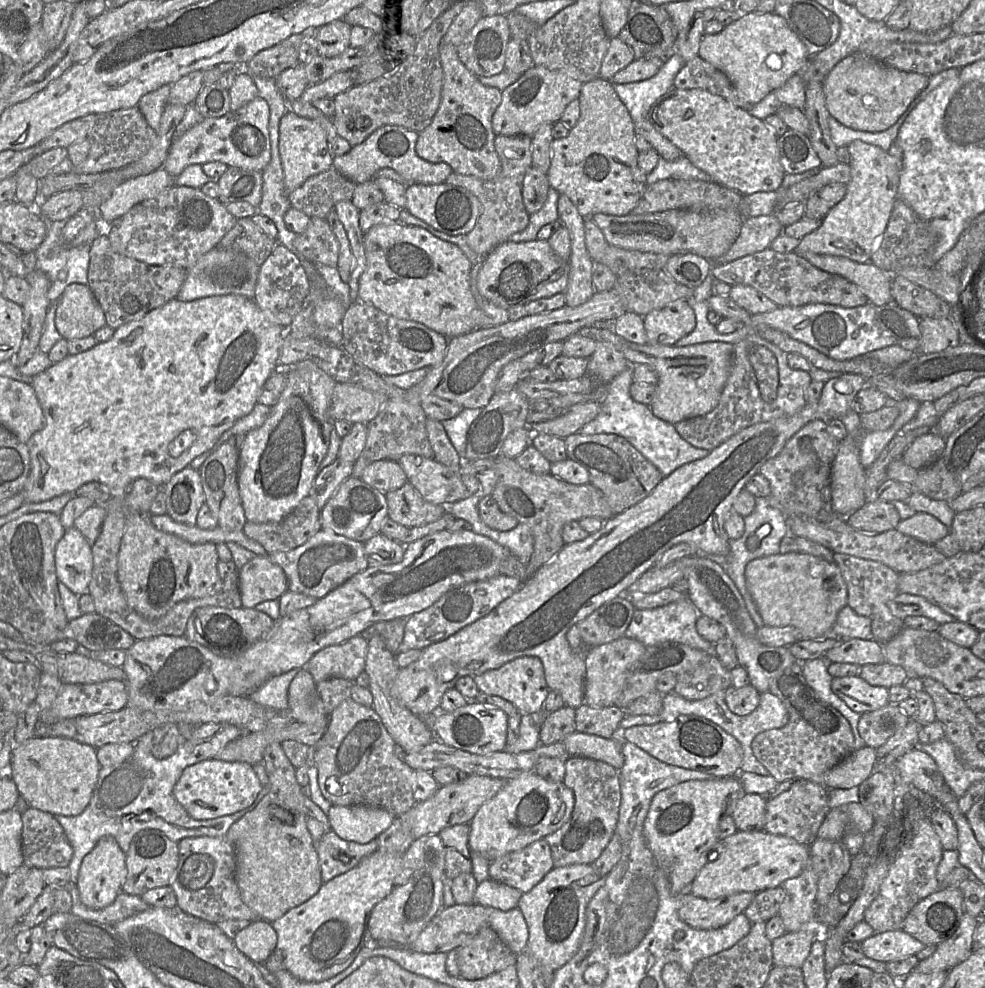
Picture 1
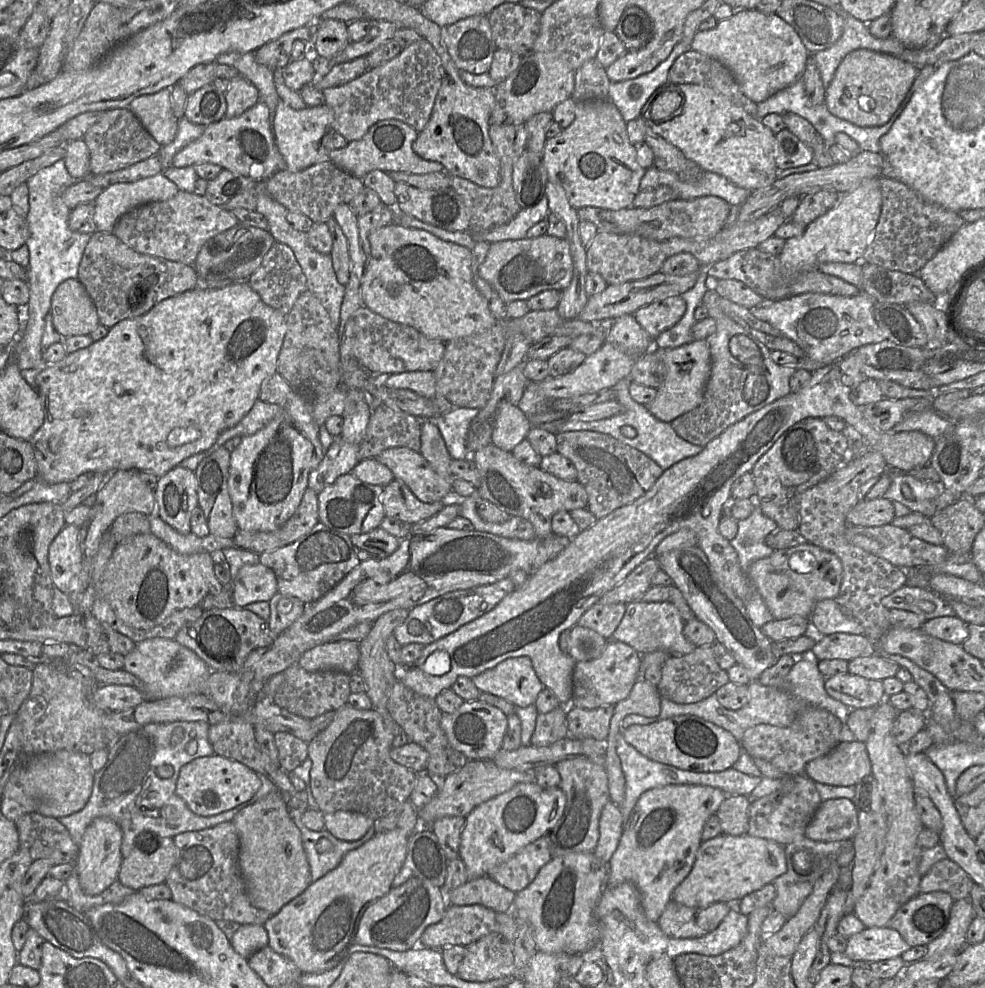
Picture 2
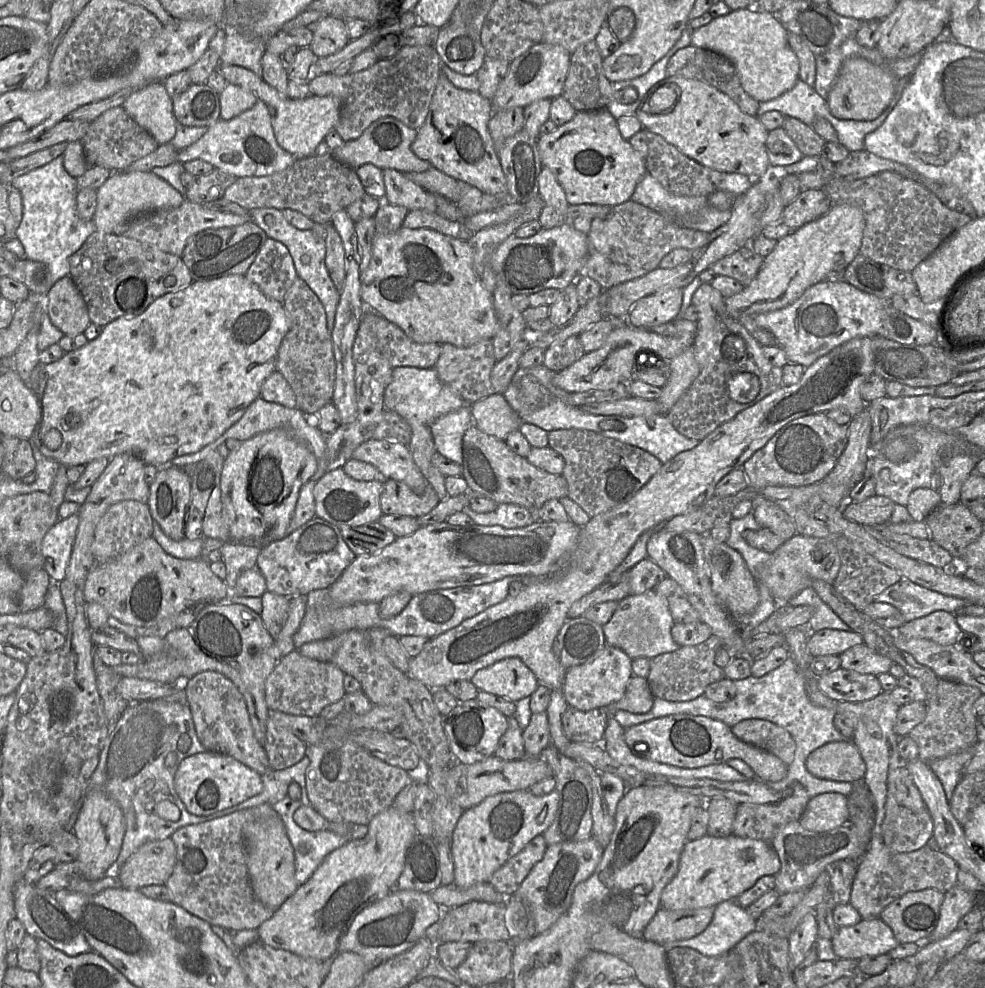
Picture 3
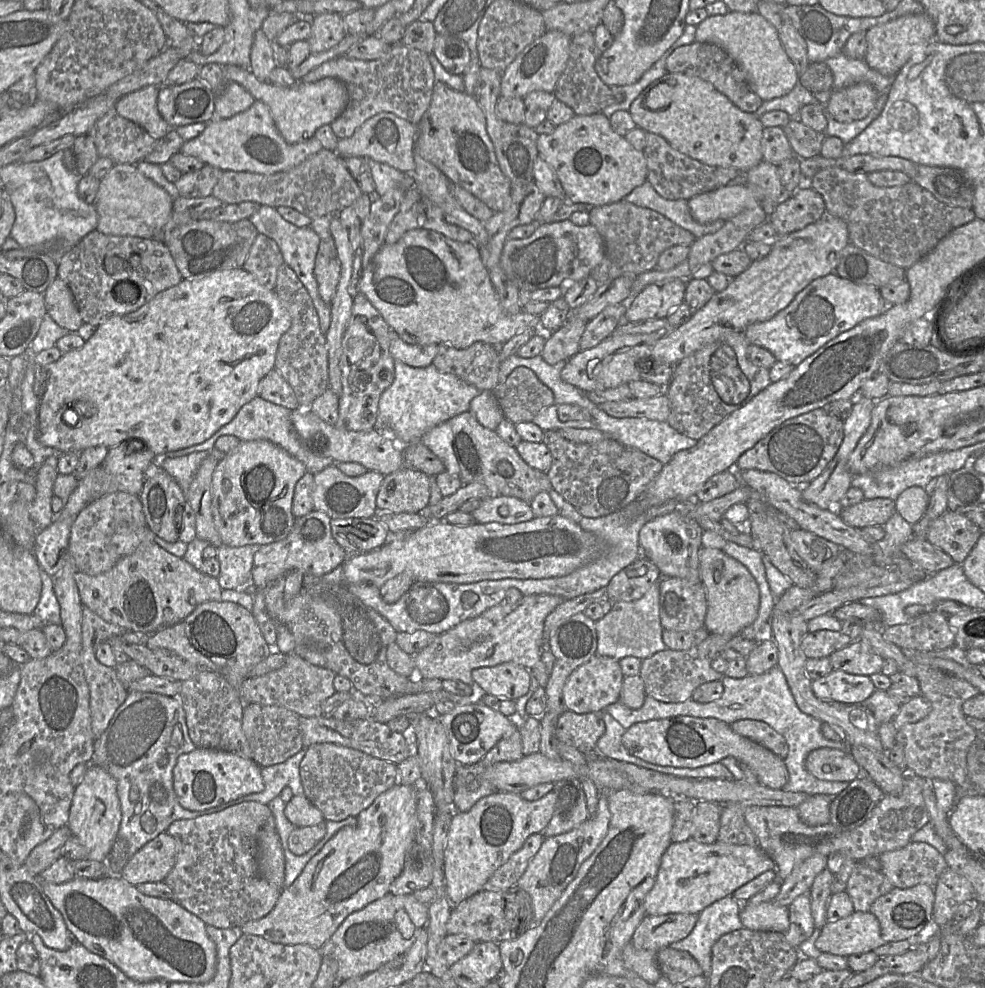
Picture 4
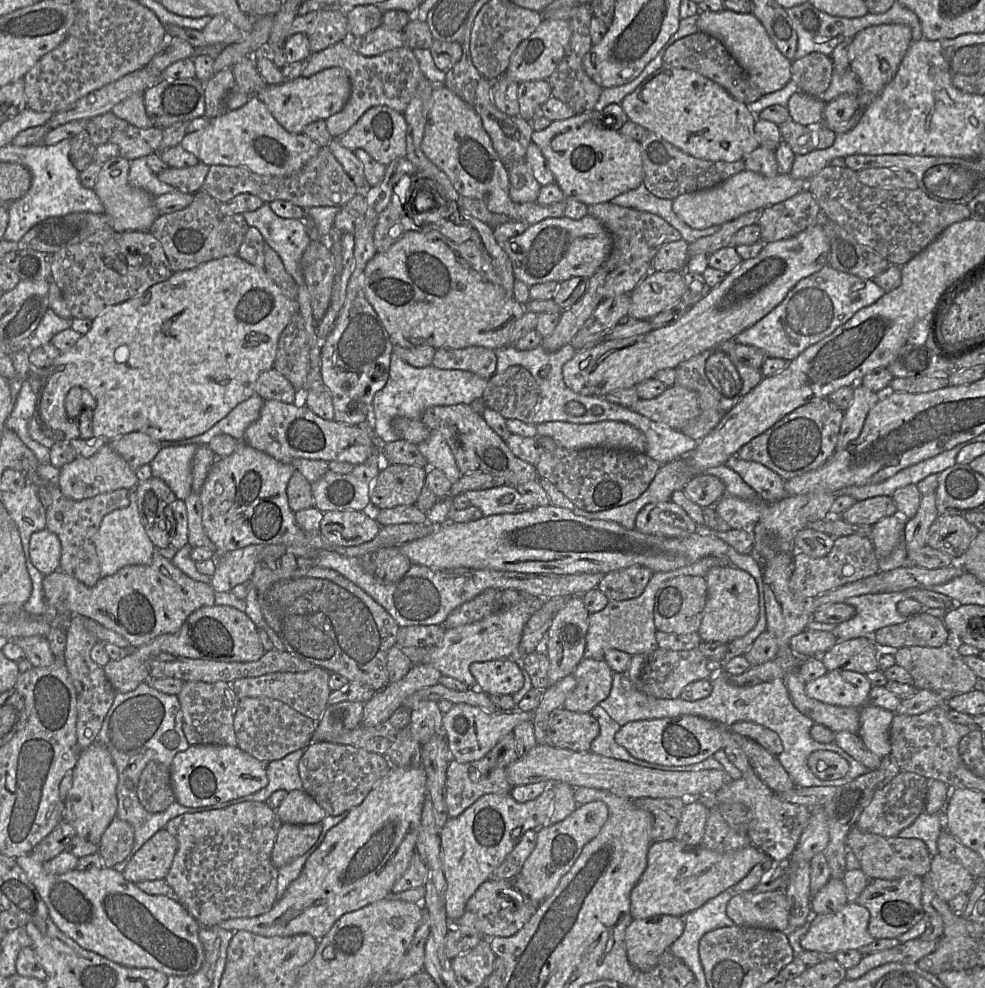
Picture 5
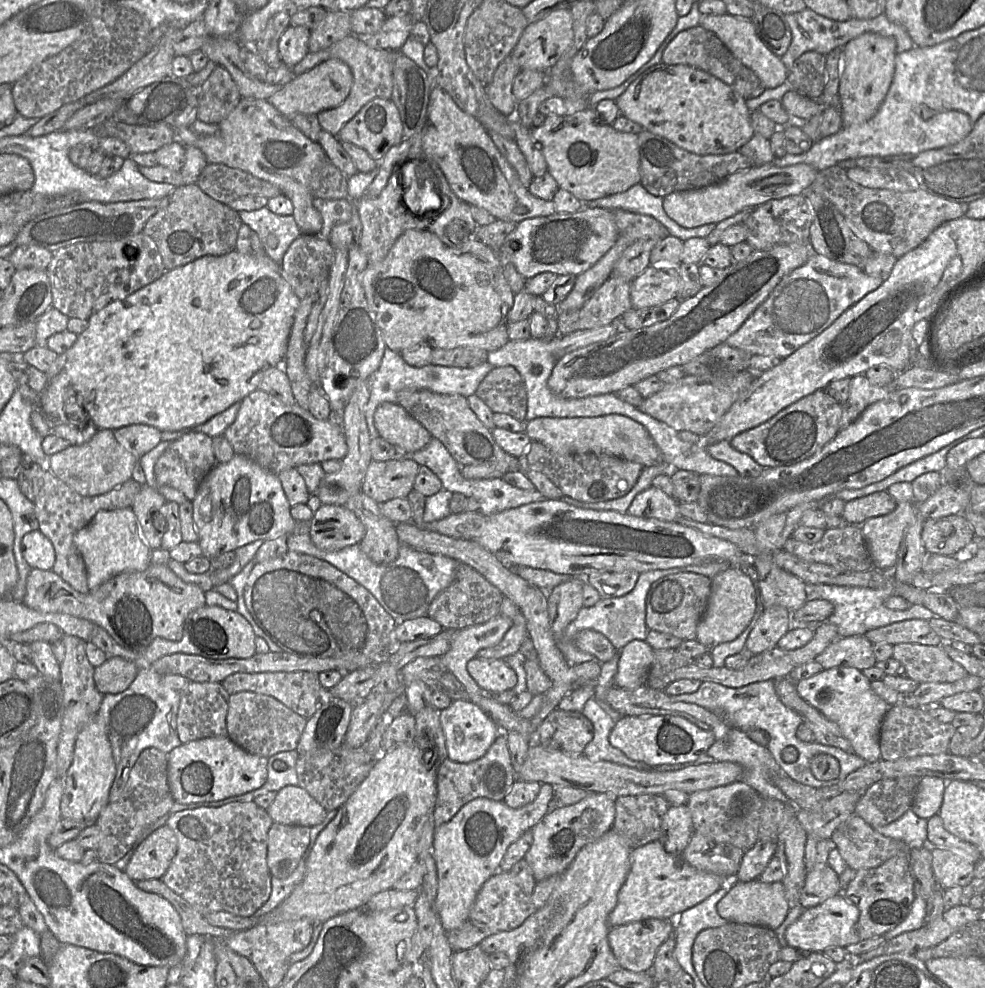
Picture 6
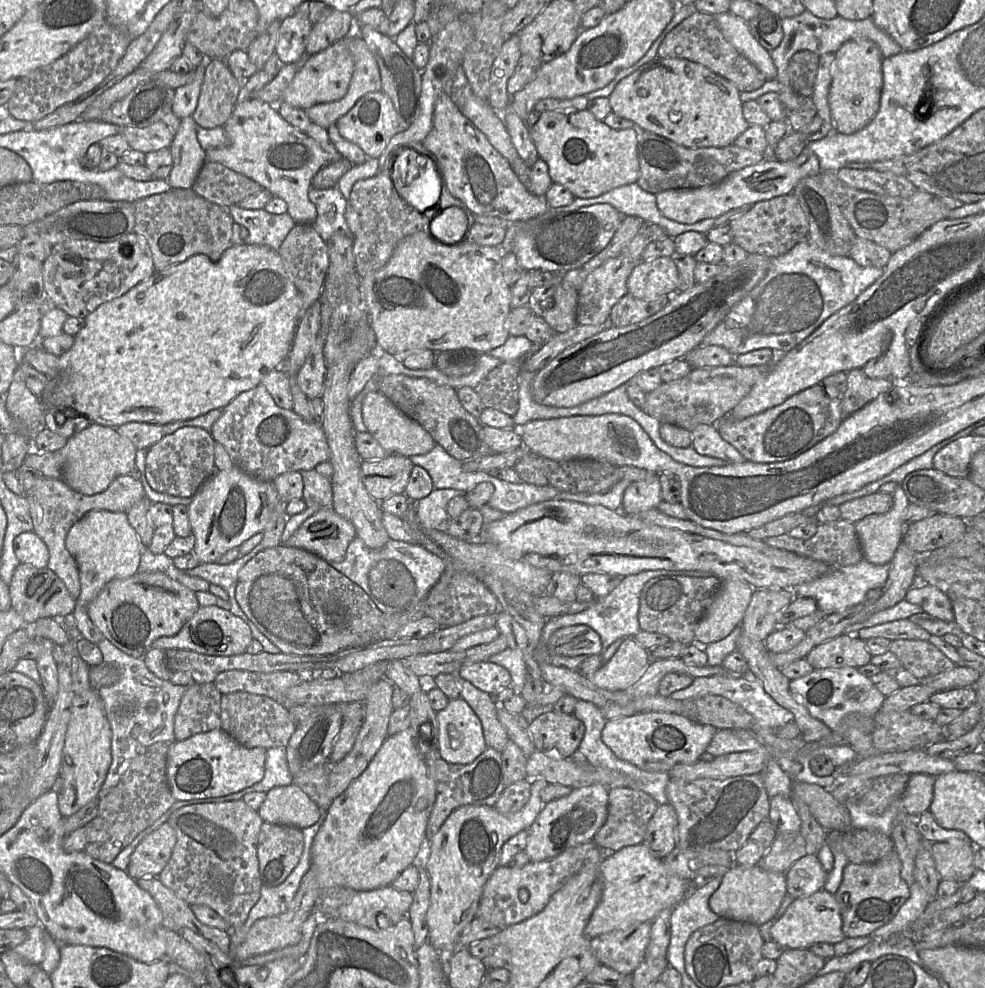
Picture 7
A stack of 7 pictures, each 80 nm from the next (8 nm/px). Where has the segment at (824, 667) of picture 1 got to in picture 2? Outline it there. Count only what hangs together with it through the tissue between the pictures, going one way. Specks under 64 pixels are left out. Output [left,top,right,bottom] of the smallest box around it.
[789,656,856,741]

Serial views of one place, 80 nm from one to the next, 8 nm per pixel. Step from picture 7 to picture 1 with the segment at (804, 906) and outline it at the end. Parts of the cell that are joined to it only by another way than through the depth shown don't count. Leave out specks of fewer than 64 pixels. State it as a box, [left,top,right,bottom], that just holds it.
[860,930,926,963]

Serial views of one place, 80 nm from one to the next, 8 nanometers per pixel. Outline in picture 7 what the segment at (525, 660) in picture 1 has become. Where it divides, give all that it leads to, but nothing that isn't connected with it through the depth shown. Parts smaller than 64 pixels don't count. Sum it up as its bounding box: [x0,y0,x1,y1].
[458,660,512,695]

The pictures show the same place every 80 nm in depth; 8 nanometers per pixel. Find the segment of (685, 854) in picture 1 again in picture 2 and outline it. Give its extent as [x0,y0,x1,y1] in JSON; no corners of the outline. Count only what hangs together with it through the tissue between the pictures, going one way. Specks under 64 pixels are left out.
[606,784,729,922]

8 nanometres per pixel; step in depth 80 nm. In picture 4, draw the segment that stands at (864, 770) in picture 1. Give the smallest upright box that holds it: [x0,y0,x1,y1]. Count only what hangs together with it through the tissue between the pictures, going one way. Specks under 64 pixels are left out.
[806,747,860,782]

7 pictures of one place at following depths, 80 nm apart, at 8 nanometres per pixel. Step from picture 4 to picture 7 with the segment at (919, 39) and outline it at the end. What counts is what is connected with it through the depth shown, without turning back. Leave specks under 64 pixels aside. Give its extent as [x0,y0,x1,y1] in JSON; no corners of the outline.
[828,39,883,135]

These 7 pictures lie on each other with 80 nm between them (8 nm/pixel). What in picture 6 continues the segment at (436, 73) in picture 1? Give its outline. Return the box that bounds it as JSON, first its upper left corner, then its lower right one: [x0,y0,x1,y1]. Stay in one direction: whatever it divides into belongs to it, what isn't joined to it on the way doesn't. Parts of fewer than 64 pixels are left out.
[292,34,396,137]

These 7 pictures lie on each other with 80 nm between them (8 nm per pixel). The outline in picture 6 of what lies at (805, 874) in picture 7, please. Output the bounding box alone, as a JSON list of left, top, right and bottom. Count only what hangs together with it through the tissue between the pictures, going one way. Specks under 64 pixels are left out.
[799,864,839,909]

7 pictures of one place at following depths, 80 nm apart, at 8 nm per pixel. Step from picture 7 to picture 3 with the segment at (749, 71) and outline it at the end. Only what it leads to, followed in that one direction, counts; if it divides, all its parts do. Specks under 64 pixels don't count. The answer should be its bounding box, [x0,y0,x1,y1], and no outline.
[666,45,760,116]

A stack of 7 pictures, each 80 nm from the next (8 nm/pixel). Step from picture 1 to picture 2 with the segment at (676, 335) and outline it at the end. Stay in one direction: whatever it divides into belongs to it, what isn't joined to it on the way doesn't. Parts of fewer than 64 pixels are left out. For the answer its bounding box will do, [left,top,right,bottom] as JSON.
[633,296,686,339]

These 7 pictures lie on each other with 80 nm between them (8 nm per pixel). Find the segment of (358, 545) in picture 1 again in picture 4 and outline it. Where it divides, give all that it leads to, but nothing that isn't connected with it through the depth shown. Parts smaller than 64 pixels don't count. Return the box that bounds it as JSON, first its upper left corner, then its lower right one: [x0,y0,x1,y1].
[251,509,348,590]

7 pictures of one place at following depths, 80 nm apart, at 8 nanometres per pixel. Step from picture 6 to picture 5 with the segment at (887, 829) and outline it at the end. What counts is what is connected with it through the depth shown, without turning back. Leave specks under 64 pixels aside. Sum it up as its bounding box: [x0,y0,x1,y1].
[898,812,946,856]

